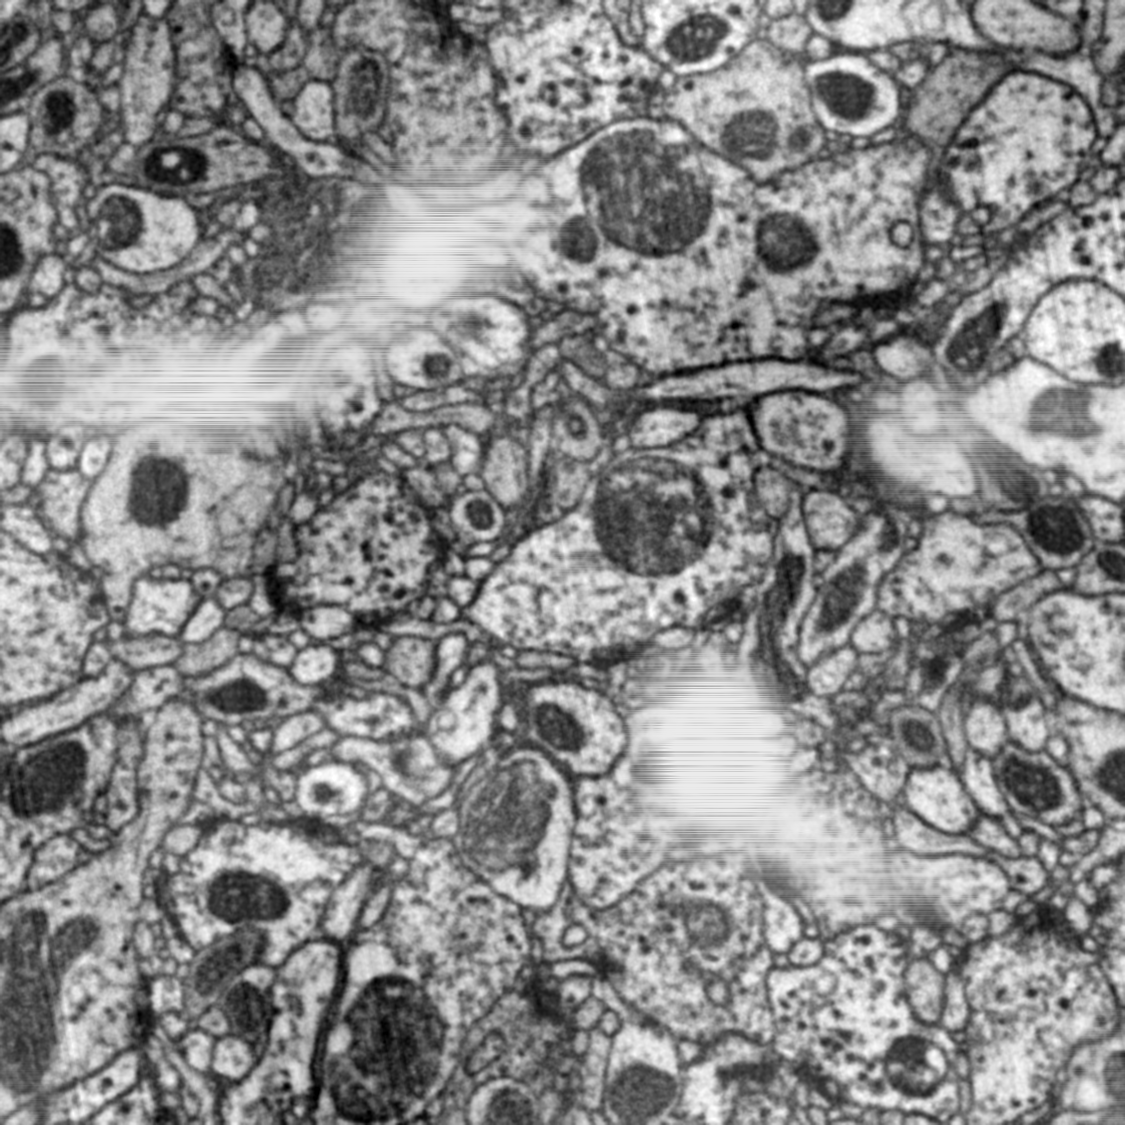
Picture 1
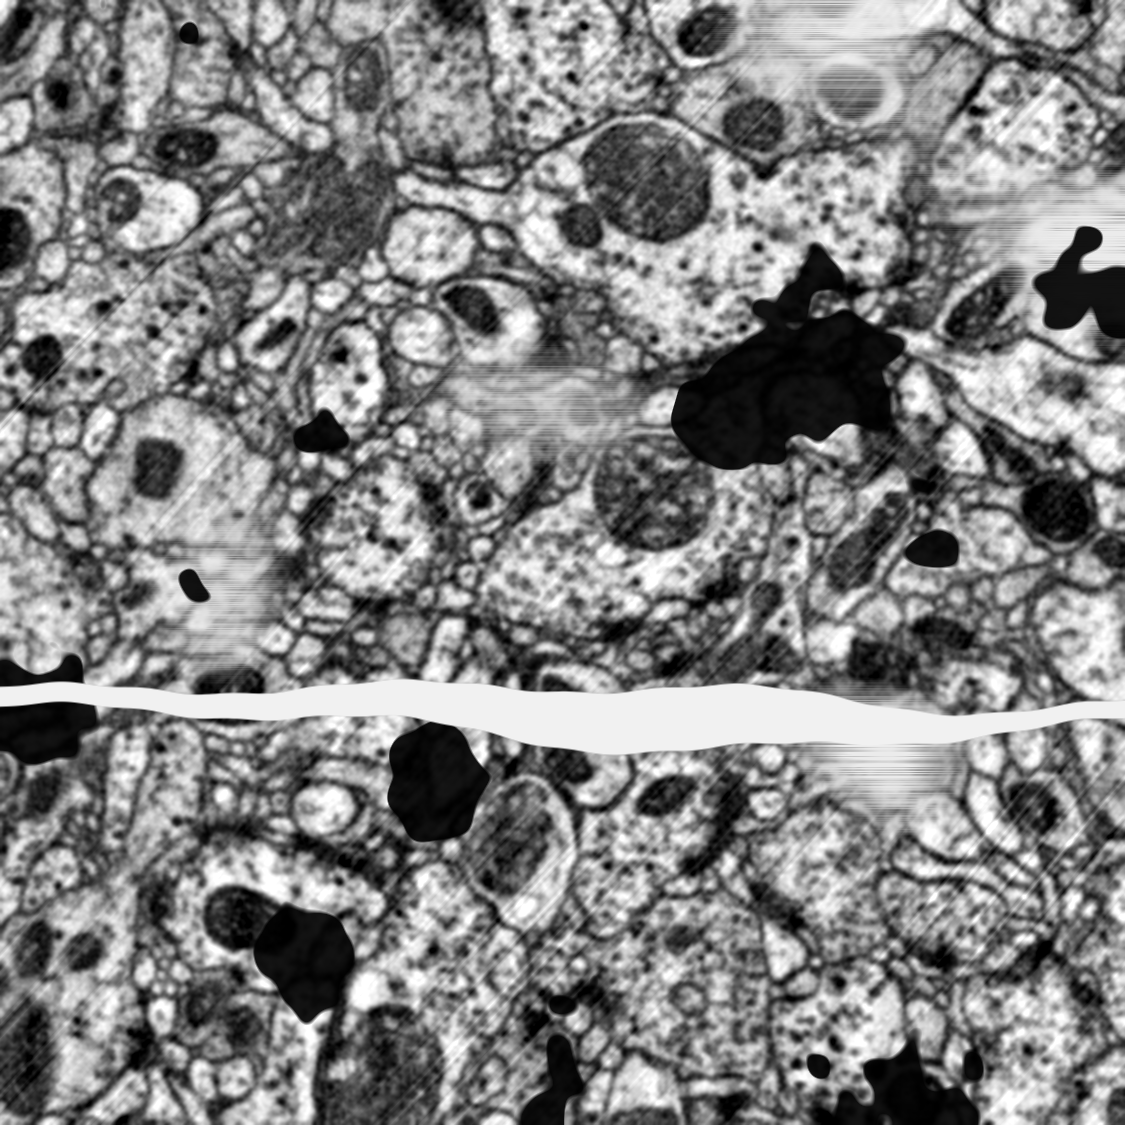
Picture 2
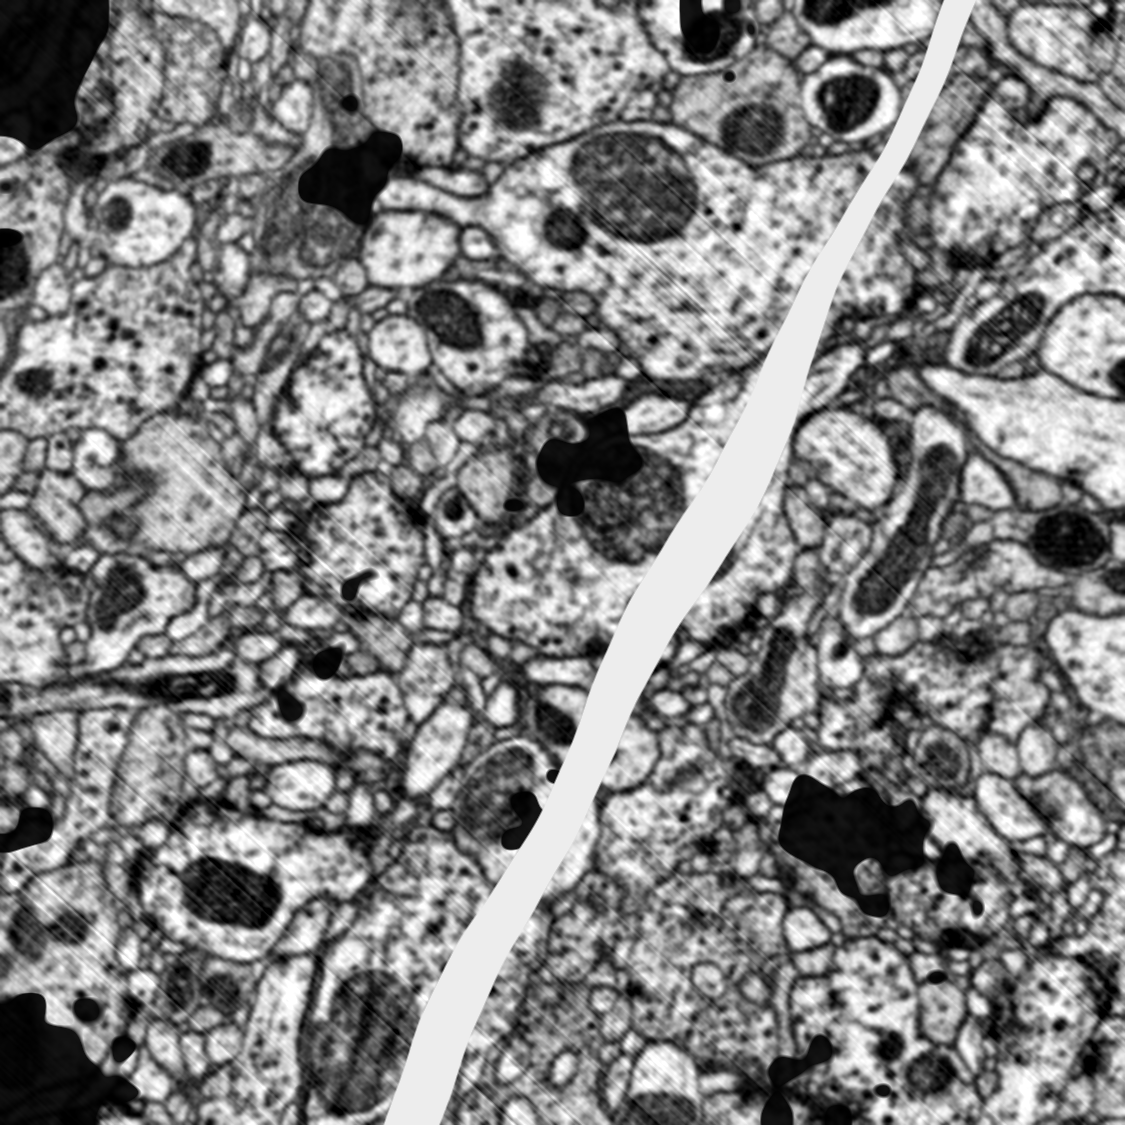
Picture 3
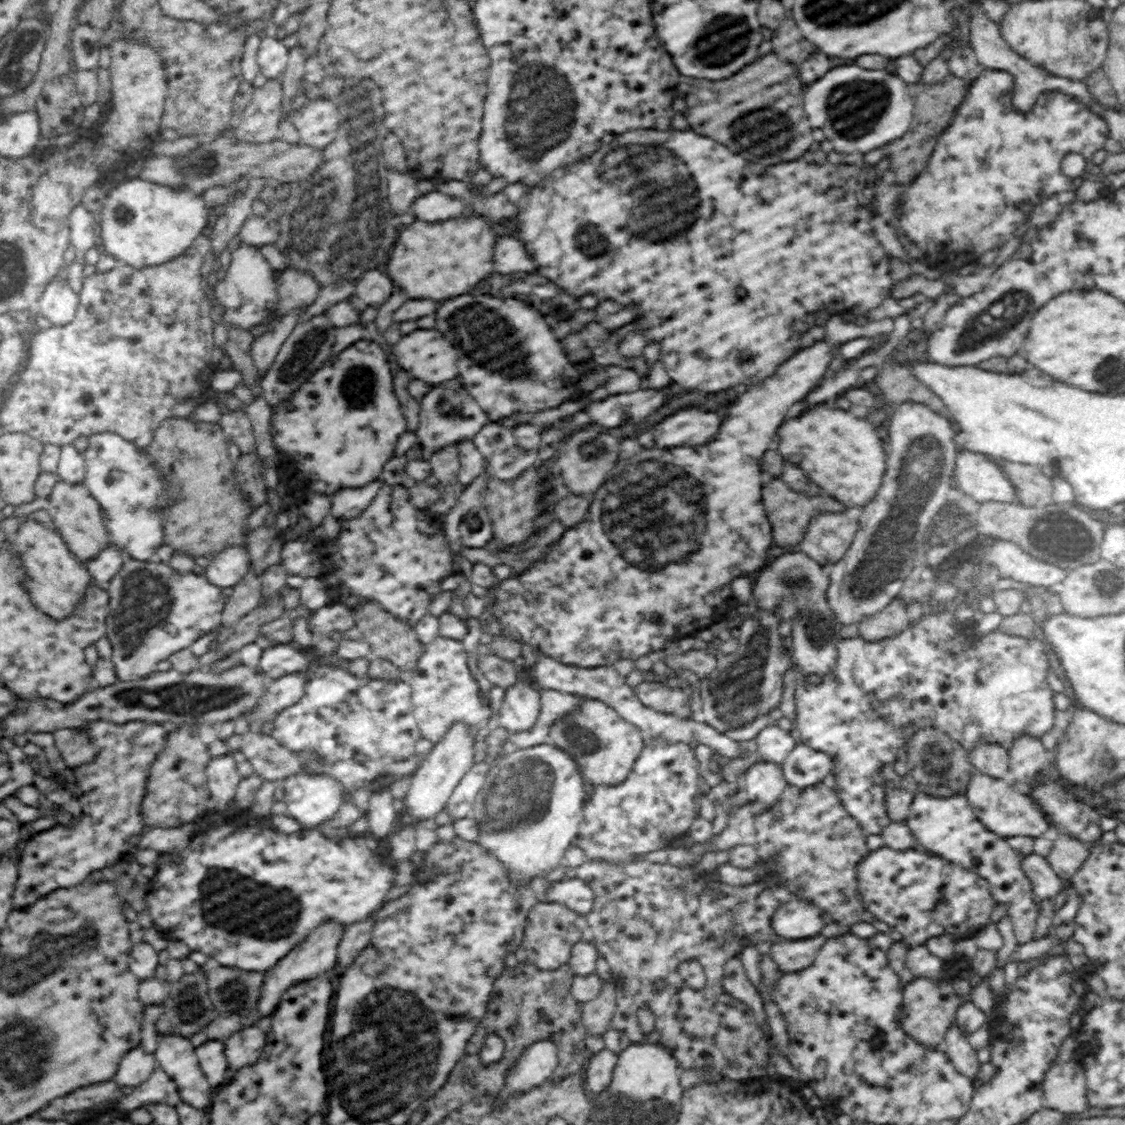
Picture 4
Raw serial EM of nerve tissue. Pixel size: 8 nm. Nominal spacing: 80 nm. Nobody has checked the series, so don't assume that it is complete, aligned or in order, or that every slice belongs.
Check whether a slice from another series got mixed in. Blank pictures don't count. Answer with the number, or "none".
none

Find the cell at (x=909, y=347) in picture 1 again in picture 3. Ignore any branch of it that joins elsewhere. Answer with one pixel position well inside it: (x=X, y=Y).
(x=1121, y=451)

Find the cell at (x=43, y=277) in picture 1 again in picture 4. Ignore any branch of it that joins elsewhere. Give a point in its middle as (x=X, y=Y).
(x=58, y=302)

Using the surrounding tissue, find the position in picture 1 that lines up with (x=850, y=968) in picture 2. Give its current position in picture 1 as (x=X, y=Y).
(x=850, y=938)

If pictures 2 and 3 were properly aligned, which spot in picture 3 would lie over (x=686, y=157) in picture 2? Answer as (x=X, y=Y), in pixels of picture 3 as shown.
(x=678, y=162)

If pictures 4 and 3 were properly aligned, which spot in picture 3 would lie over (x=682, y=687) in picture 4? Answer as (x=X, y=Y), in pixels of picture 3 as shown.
(x=704, y=698)

